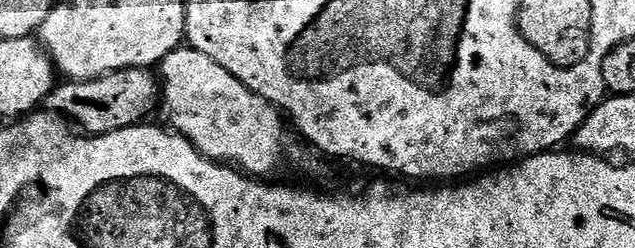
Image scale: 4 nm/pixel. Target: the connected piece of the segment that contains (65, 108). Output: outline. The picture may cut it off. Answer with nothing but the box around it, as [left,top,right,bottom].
[42,68,161,136]

